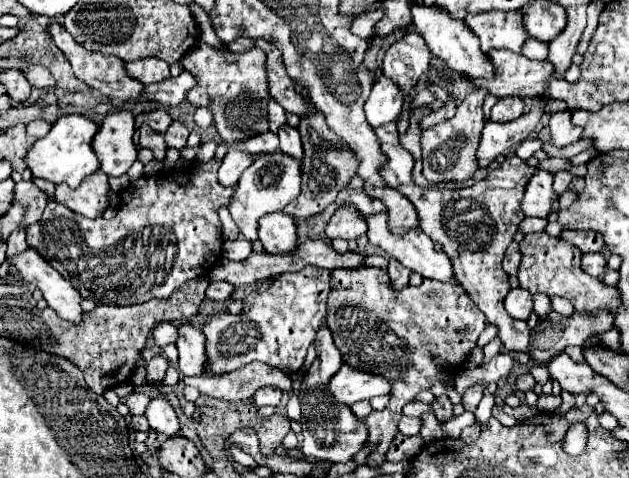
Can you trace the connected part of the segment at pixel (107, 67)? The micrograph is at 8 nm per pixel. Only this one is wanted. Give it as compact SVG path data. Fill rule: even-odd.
M49 19L47 21L47 31L53 39L53 43L63 51L63 55L69 59L71 67L73 67L73 73L77 75L77 79L81 79L83 83L87 83L89 87L97 89L99 93L107 95L113 103L125 103L129 99L137 99L141 95L141 89L143 89L143 83L137 83L135 79L131 79L123 67L123 61L113 57L113 55L101 55L101 53L93 53L93 51L87 51L85 47L81 47L67 31L65 27L61 27L61 23L57 19Z

